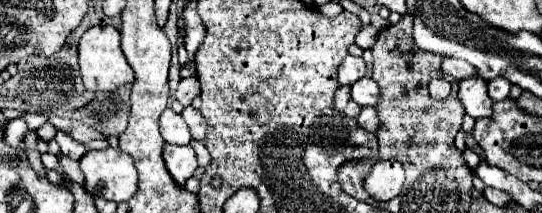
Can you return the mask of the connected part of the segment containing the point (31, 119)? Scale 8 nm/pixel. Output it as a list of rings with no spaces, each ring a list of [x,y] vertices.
[[[23,113],[23,115],[21,115],[21,119],[29,125],[29,129],[31,129],[31,131],[37,131],[37,129],[47,121],[47,117],[45,117],[45,115],[35,115],[35,113]]]

